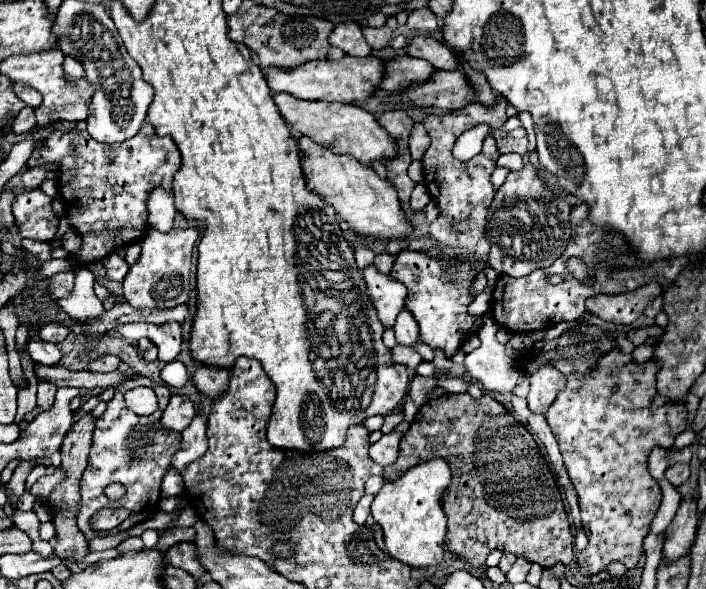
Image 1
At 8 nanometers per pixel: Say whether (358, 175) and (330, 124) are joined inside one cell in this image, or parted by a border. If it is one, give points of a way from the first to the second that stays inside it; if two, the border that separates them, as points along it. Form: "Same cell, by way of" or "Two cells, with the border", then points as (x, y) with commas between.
Two cells, with the border (299, 136), (308, 136), (317, 144), (322, 144), (325, 148), (328, 148), (333, 154), (352, 156), (365, 168), (373, 169)

